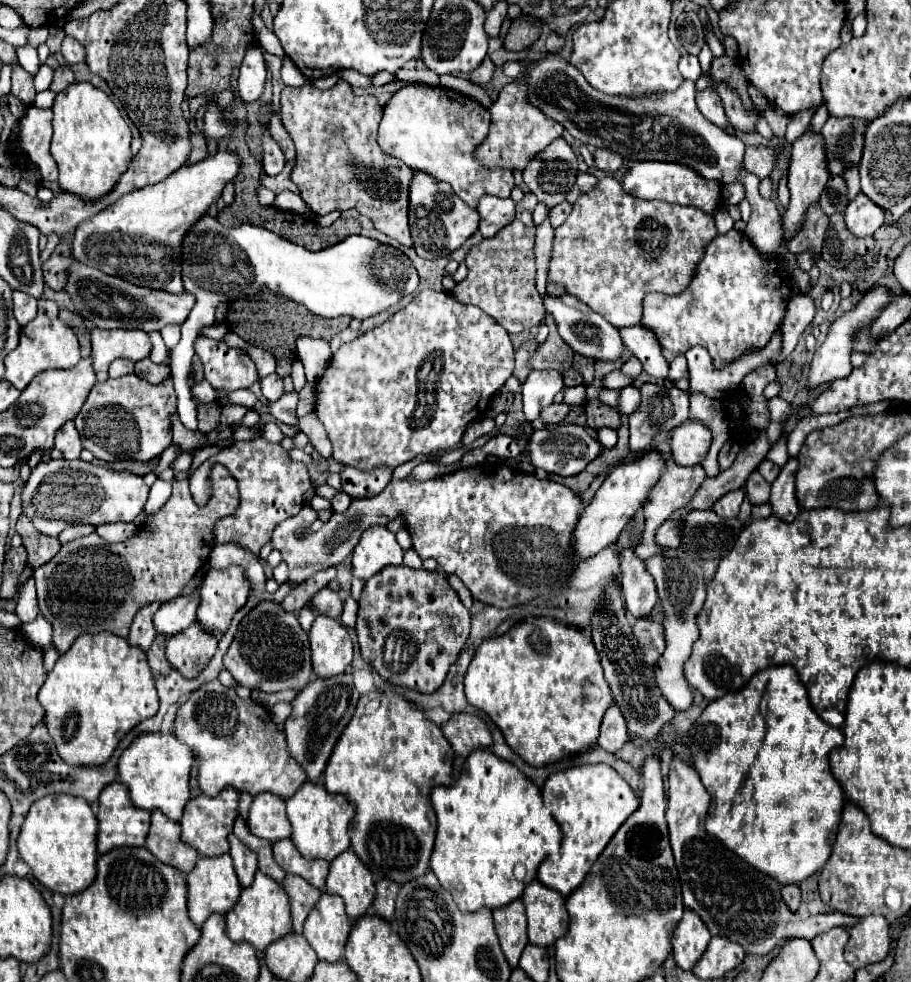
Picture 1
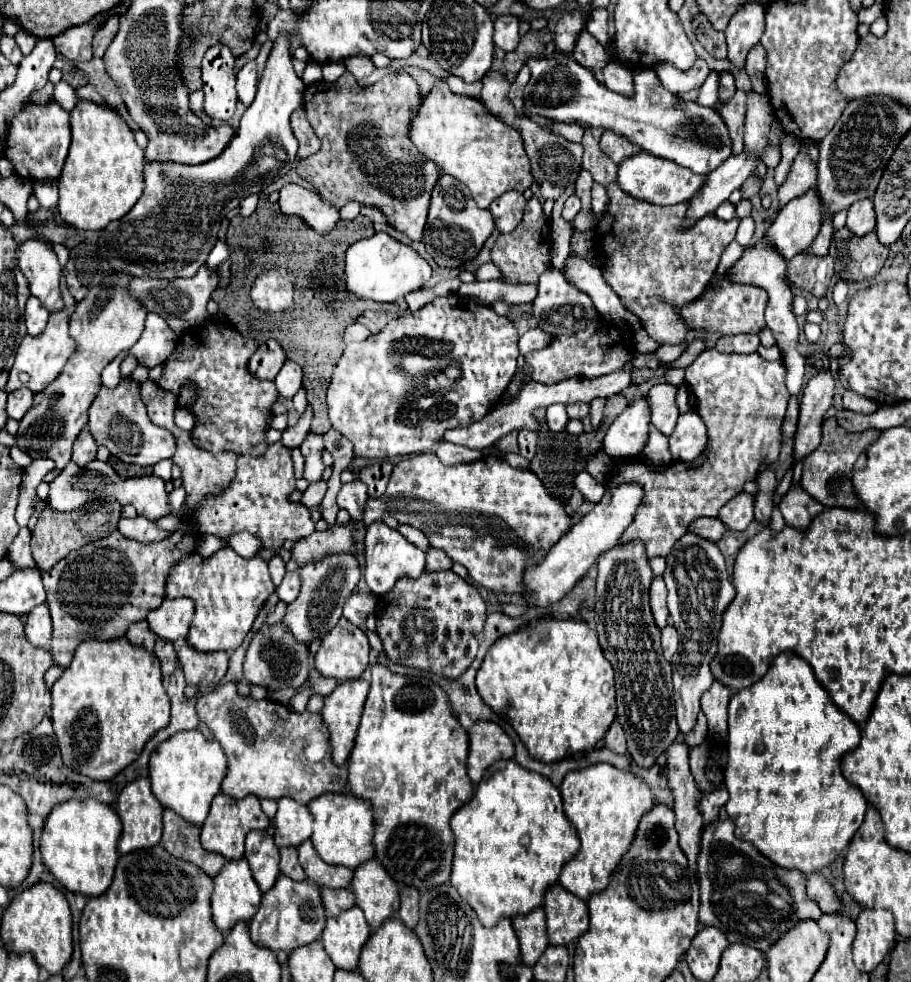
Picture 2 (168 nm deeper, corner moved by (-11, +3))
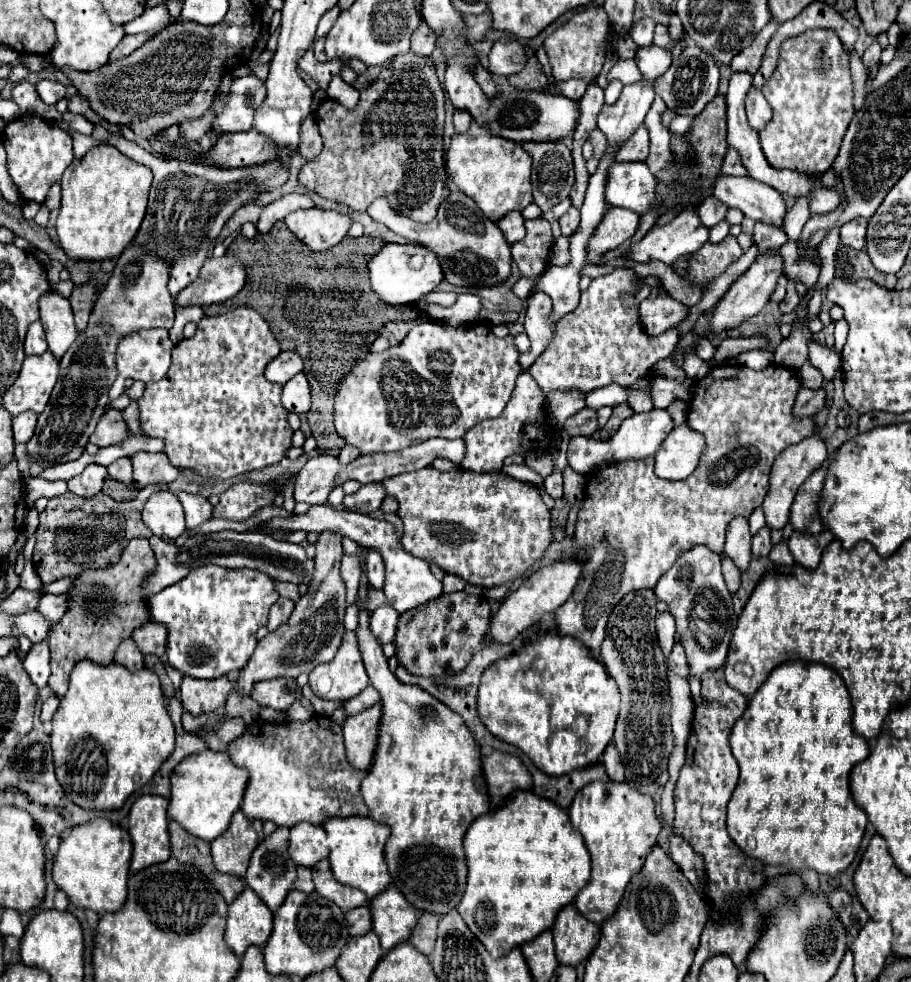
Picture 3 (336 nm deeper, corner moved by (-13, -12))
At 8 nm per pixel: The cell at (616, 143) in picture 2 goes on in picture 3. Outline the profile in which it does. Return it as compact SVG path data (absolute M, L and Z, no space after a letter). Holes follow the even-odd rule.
M640 126L636 134L620 148L616 162L644 162L648 158L648 146L650 146L648 130Z

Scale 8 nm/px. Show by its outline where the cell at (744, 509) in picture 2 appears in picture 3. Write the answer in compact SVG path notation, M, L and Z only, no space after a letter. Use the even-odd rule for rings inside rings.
M736 518L726 528L726 548L724 552L734 560L738 570L746 570L750 562L750 528L746 518Z

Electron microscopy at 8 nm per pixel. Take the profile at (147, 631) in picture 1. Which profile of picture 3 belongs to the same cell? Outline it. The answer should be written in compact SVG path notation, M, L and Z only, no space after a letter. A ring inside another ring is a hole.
M132 638L124 640L120 644L120 648L116 650L116 658L118 664L124 664L130 670L142 670L144 668L144 654L138 650L136 642Z

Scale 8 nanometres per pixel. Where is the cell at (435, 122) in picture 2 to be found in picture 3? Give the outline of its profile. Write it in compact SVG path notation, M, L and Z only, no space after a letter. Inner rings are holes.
M472 120L466 134L454 134L450 138L446 172L458 190L470 196L492 222L498 222L504 214L522 210L522 206L526 208L532 202L530 166L532 158L518 142L494 136L488 126L482 126L476 120Z

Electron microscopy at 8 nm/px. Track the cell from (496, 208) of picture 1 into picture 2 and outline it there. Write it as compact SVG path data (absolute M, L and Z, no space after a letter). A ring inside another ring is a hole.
M508 191L502 197L498 197L492 205L490 211L496 219L496 229L500 233L510 233L516 229L516 225L522 221L526 199L518 191Z

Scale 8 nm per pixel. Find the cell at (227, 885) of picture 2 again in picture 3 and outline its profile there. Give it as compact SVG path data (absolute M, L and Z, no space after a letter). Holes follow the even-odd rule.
M246 886L228 906L228 924L224 932L226 944L238 956L242 956L248 944L264 946L264 940L268 940L270 930L272 930L272 912L252 892L252 888Z

